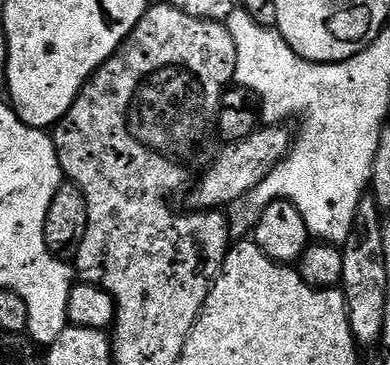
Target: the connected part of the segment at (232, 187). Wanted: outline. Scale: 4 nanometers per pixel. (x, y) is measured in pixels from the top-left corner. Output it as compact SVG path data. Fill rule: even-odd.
M264 126L256 129L251 136L234 145L227 151L220 150L210 167L202 172L199 184L196 182L195 203L199 209L223 209L226 203L235 203L238 199L246 200L255 187L261 185L273 170L292 150L291 135L287 127Z

